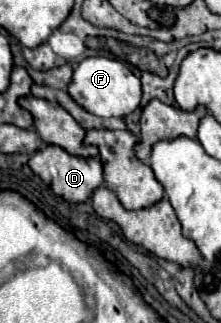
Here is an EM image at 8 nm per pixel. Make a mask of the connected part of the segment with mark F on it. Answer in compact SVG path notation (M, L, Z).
M87 57L73 71L73 81L67 87L67 93L73 97L73 101L97 117L125 117L139 107L141 81L123 61L109 57Z

